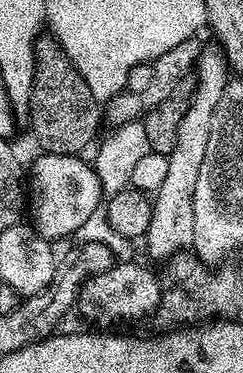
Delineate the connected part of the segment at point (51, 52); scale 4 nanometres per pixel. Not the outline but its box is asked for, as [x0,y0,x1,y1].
[29,36,101,155]

